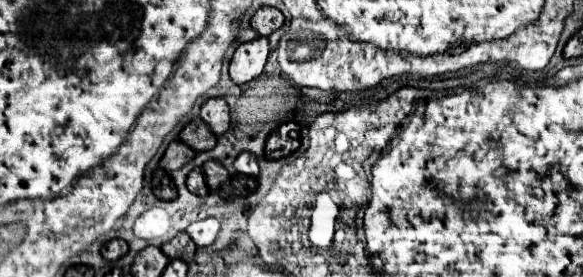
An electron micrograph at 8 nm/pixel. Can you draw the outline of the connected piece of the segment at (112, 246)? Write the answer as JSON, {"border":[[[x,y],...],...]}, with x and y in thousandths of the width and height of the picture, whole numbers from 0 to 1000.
{"border":[[[192,863],[175,892],[175,928],[185,942],[199,942],[206,928],[213,928],[220,906],[220,877],[209,863]]]}

